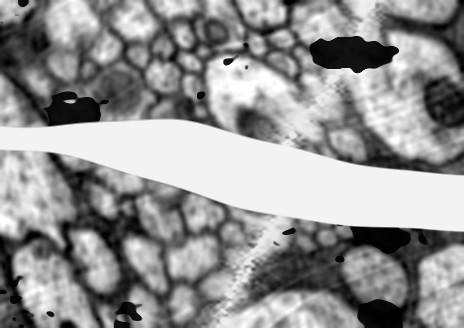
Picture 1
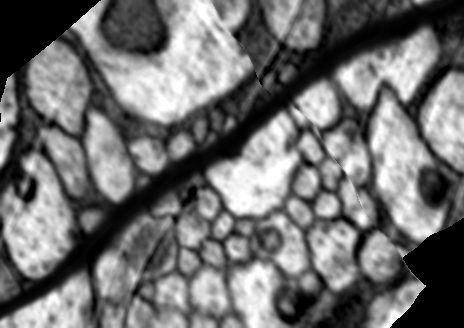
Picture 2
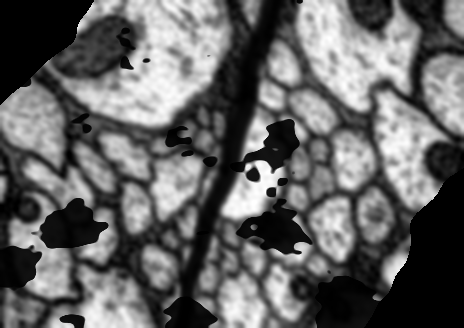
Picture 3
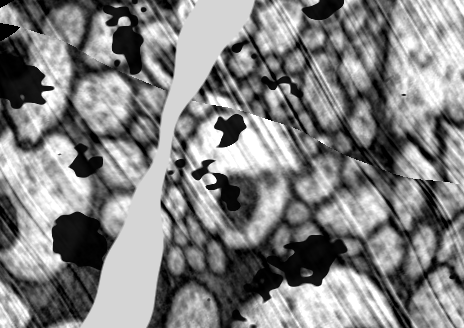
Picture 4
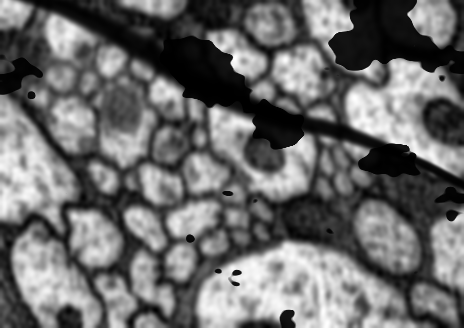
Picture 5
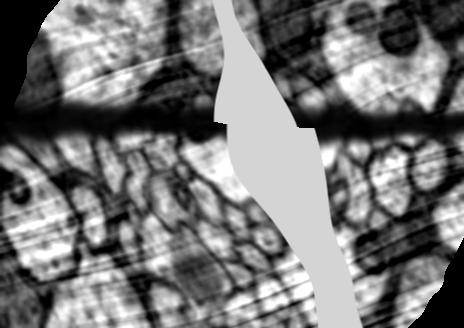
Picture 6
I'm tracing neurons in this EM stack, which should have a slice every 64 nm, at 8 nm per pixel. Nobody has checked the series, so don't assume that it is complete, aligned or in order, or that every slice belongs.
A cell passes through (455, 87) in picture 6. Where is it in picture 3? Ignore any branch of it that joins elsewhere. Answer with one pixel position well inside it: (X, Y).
(457, 93)

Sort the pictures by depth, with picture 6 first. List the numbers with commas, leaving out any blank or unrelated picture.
6, 2, 1, 5, 4, 3

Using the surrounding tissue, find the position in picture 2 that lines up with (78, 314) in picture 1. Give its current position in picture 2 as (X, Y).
(46, 200)

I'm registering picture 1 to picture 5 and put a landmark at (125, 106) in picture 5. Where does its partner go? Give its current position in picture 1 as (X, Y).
(124, 87)

